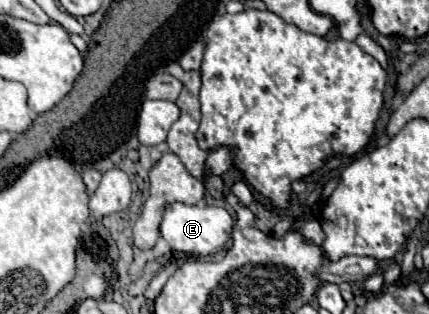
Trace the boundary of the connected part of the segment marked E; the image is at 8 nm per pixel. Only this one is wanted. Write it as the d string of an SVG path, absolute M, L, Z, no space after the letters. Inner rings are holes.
M181 202L169 204L161 222L161 238L171 246L171 250L205 256L221 250L229 242L229 234L233 228L233 218L221 206L187 206Z

